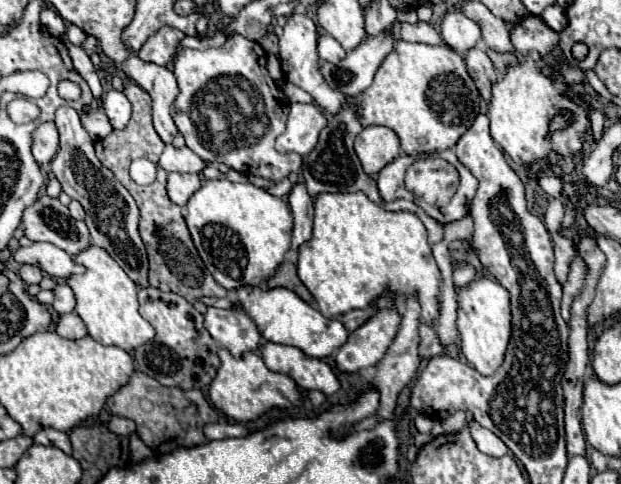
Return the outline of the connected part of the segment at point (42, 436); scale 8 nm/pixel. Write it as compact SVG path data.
M41 429L35 437L33 437L35 443L39 445L51 445L51 447L59 447L63 453L71 455L71 441L69 441L69 435L63 433L63 431L57 431L57 429Z

